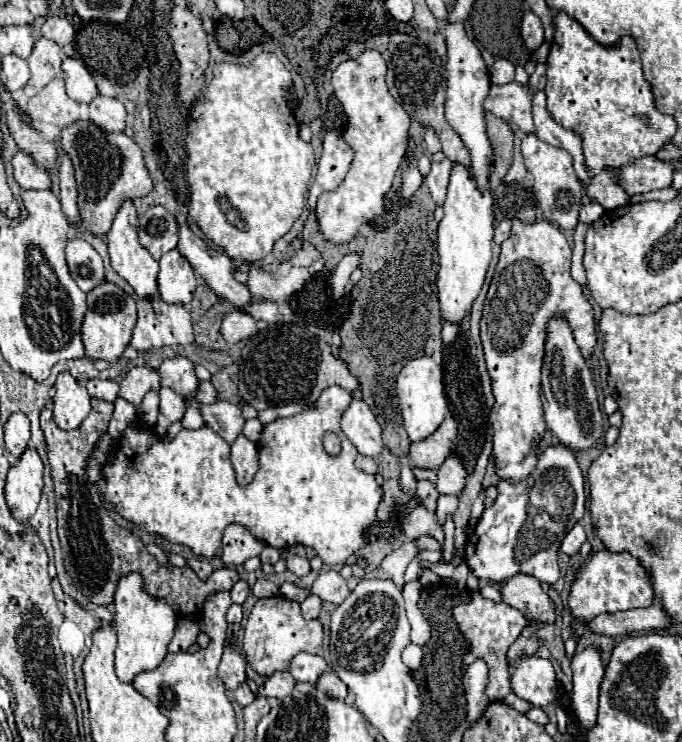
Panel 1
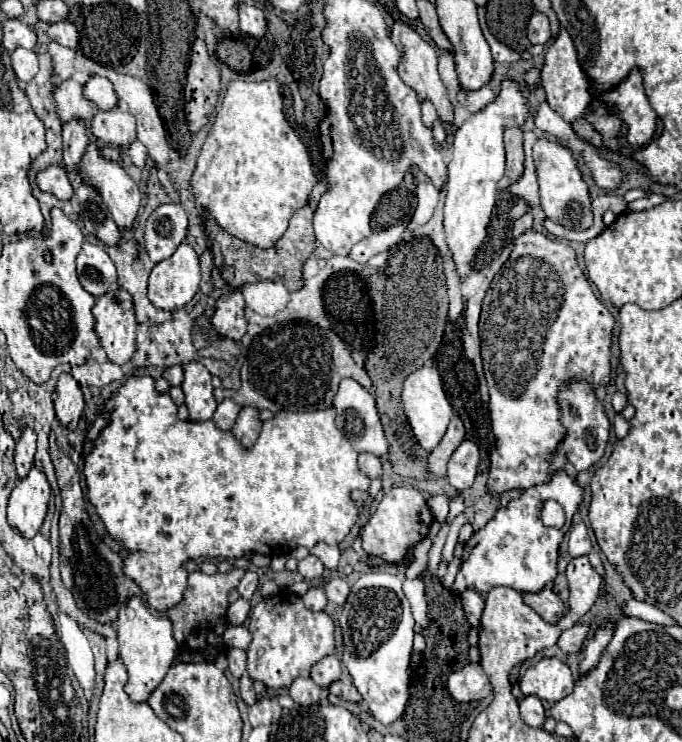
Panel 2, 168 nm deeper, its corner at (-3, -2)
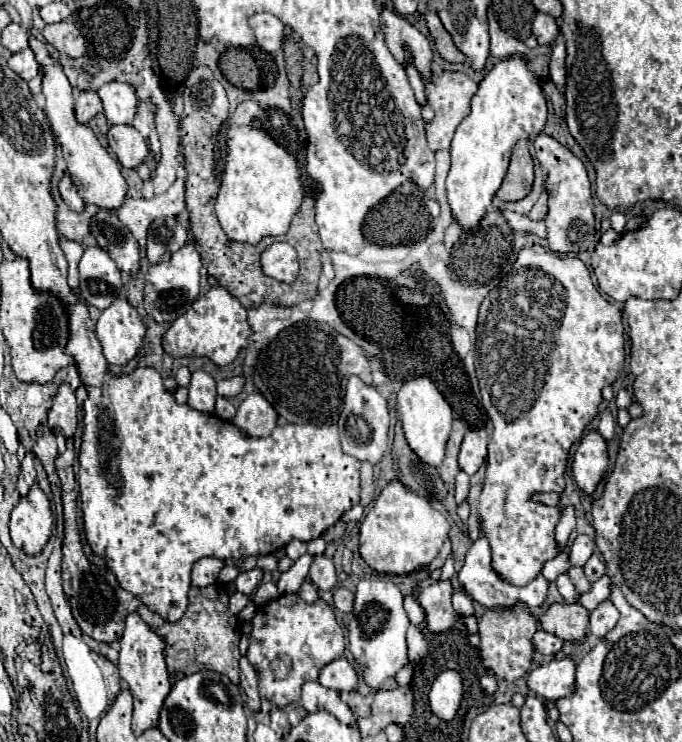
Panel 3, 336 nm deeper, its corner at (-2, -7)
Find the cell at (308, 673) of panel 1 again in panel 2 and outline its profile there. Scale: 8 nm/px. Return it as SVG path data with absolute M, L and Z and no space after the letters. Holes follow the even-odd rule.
M335 654L325 656L321 662L317 662L311 670L311 678L319 684L319 686L329 686L331 682L341 678L341 662Z

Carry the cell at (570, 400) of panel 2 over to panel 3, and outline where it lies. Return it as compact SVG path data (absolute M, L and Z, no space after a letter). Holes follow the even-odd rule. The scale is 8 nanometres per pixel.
M588 431L572 457L572 475L578 483L578 487L584 493L592 493L596 485L600 483L606 465L608 465L608 453L606 453L606 441L598 431Z

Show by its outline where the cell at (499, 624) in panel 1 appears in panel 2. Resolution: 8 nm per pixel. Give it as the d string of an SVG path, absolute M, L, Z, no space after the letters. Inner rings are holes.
M465 590L461 594L461 602L463 602L463 610L465 610L469 624L479 626L481 614L483 614L483 608L485 608L485 600L481 598L481 594L477 590Z

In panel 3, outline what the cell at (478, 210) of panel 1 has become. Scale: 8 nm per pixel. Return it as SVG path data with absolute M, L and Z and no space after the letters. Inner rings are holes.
M512 57L508 61L500 61L484 77L484 81L478 87L478 93L472 97L470 115L458 125L458 129L454 133L452 151L450 151L452 165L450 165L450 173L446 177L446 195L448 195L448 205L452 209L452 217L456 223L460 223L460 227L464 231L470 231L472 227L480 225L480 219L484 219L484 215L488 213L488 209L492 205L494 193L502 185L512 147L516 145L518 139L540 133L546 123L546 115L548 115L548 109L546 109L546 101L544 101L544 91L540 87L540 81L528 71L526 59Z

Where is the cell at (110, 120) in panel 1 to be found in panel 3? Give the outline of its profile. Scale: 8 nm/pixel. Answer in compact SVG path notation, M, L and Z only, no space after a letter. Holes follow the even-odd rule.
M110 125L106 139L124 167L136 169L148 155L148 145L144 137L132 125Z

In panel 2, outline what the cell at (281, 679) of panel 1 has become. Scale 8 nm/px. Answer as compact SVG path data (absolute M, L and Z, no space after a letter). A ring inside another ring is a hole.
M297 678L289 688L289 696L299 706L311 706L311 704L323 704L329 696L329 690L317 686L311 678Z

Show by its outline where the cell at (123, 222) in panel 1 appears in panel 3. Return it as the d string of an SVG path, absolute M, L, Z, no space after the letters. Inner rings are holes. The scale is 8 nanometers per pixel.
M30 37L30 49L36 55L36 61L42 65L44 69L44 83L42 83L42 93L46 97L46 115L50 119L52 125L52 133L58 137L62 151L64 151L64 161L68 165L70 171L70 179L78 191L78 195L88 201L94 203L102 209L120 209L126 201L126 193L128 193L128 183L120 171L120 165L116 159L112 159L108 155L108 151L100 145L100 141L96 139L96 135L92 133L92 129L88 125L80 125L74 119L74 93L72 87L66 79L66 75L62 73L60 65L56 59L52 59L46 51L46 45L34 37Z

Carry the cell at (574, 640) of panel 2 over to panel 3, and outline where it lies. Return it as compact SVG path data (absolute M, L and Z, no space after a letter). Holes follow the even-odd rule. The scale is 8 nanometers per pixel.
M538 629L536 635L534 635L534 647L542 655L556 655L562 649L562 645L564 645L564 641L560 637L556 637L552 633L546 633L542 629Z

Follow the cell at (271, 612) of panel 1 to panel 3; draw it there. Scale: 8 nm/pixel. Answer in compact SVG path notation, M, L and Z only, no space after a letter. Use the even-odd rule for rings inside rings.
M296 593L280 595L278 599L260 605L252 617L250 647L246 657L256 669L260 697L266 697L276 707L298 703L302 683L316 681L318 671L330 661L342 657L342 653L342 627L336 623L332 607L322 599L310 605Z

